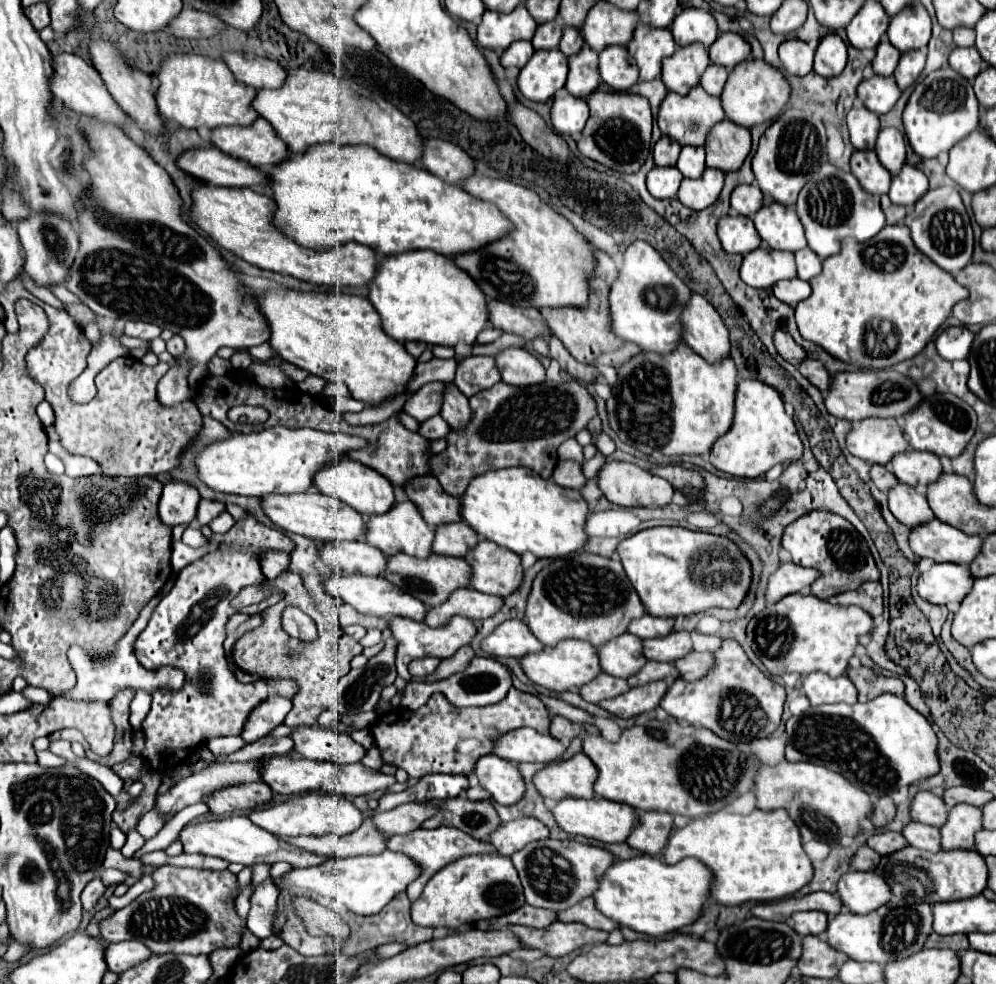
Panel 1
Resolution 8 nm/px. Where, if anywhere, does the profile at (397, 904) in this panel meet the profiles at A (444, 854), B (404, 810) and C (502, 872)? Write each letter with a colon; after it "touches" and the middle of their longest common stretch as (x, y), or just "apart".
A: touches (408, 897)
B: apart
C: touches (415, 922)

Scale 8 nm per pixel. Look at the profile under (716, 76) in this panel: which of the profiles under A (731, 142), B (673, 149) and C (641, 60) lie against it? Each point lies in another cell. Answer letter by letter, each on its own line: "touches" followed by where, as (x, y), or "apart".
A: apart
B: apart
C: apart

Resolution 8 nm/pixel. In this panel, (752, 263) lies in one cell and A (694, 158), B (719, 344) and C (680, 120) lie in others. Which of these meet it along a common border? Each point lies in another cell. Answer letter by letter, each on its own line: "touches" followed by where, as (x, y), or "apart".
A: apart
B: apart
C: apart

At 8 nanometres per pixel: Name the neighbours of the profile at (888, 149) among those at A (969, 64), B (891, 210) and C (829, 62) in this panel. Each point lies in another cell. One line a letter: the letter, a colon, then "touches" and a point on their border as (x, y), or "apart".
A: apart
B: apart
C: apart

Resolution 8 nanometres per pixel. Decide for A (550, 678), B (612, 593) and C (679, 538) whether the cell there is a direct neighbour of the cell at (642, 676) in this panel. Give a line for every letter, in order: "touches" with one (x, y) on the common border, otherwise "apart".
A: apart
B: apart
C: apart

